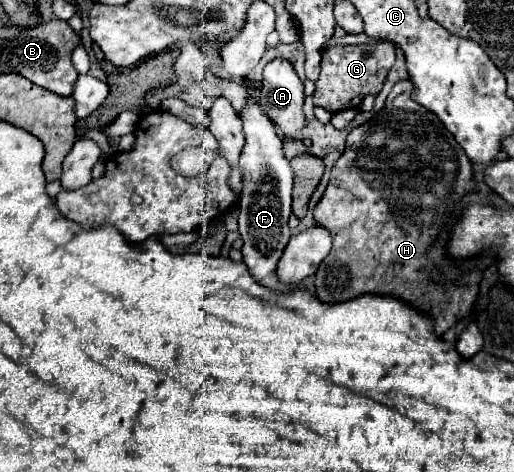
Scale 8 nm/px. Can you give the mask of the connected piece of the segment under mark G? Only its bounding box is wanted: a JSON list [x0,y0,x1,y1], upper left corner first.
[314,43,396,113]

